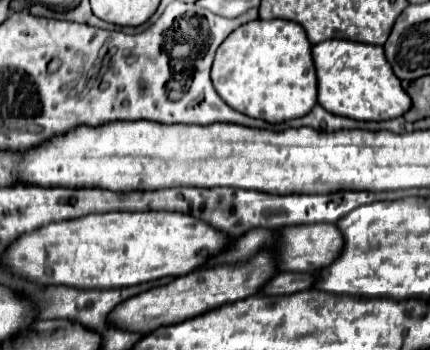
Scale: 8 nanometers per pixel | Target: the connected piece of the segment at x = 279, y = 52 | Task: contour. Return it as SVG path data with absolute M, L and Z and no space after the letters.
M252 20L236 28L220 46L212 64L212 82L220 98L234 110L270 124L310 112L316 104L316 68L312 44L298 22Z

